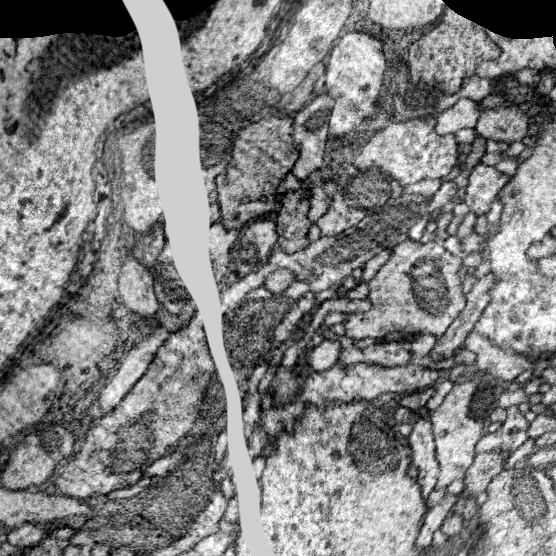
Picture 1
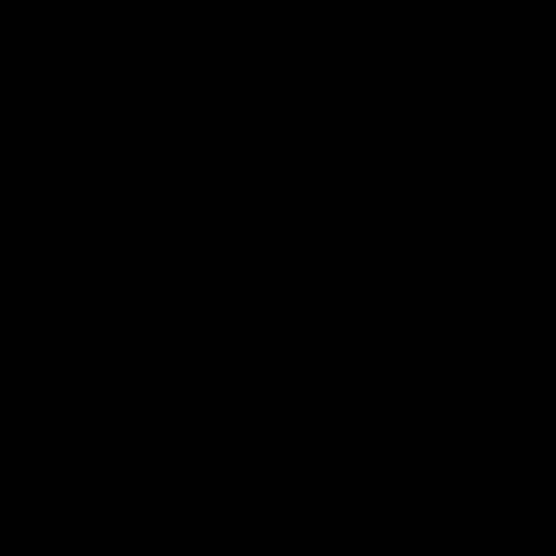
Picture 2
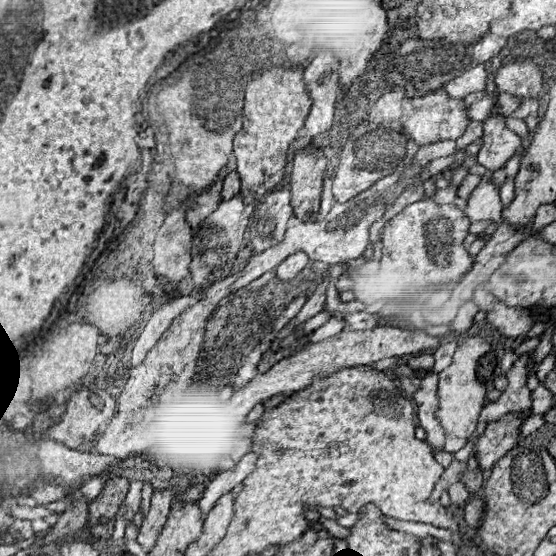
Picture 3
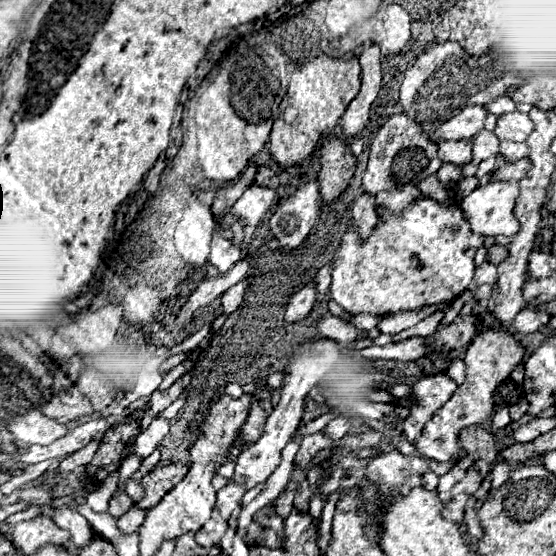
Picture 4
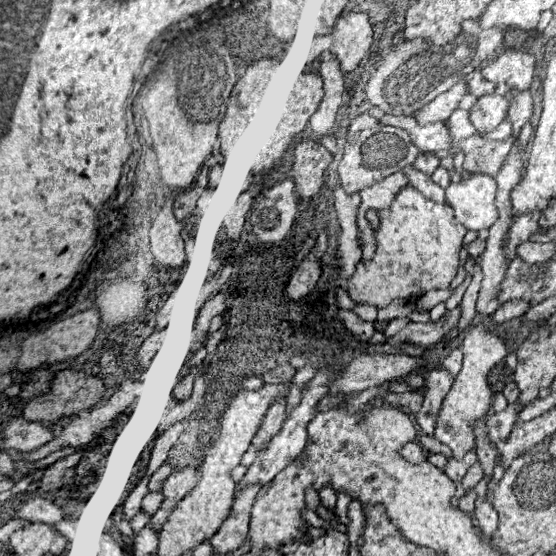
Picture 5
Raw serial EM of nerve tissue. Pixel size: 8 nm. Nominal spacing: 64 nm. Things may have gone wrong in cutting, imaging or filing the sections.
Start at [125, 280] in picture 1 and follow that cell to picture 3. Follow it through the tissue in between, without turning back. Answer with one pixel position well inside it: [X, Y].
[172, 256]

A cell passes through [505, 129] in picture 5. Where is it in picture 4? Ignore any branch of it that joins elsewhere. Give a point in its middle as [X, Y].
[510, 150]

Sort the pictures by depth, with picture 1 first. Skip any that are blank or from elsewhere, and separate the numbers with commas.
1, 3, 5, 4

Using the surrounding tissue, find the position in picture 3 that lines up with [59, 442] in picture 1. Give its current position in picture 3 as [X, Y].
[103, 404]

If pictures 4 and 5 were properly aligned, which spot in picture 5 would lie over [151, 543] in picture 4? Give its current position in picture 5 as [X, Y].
[172, 550]

